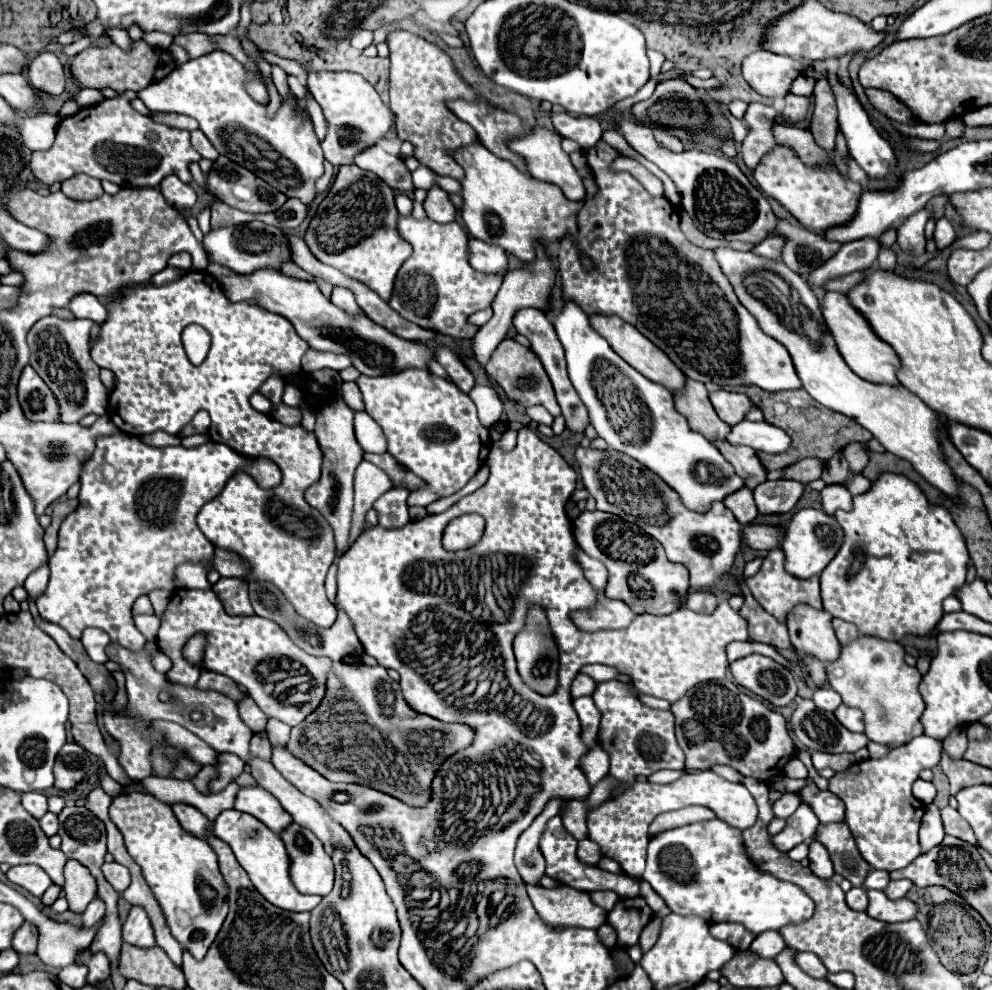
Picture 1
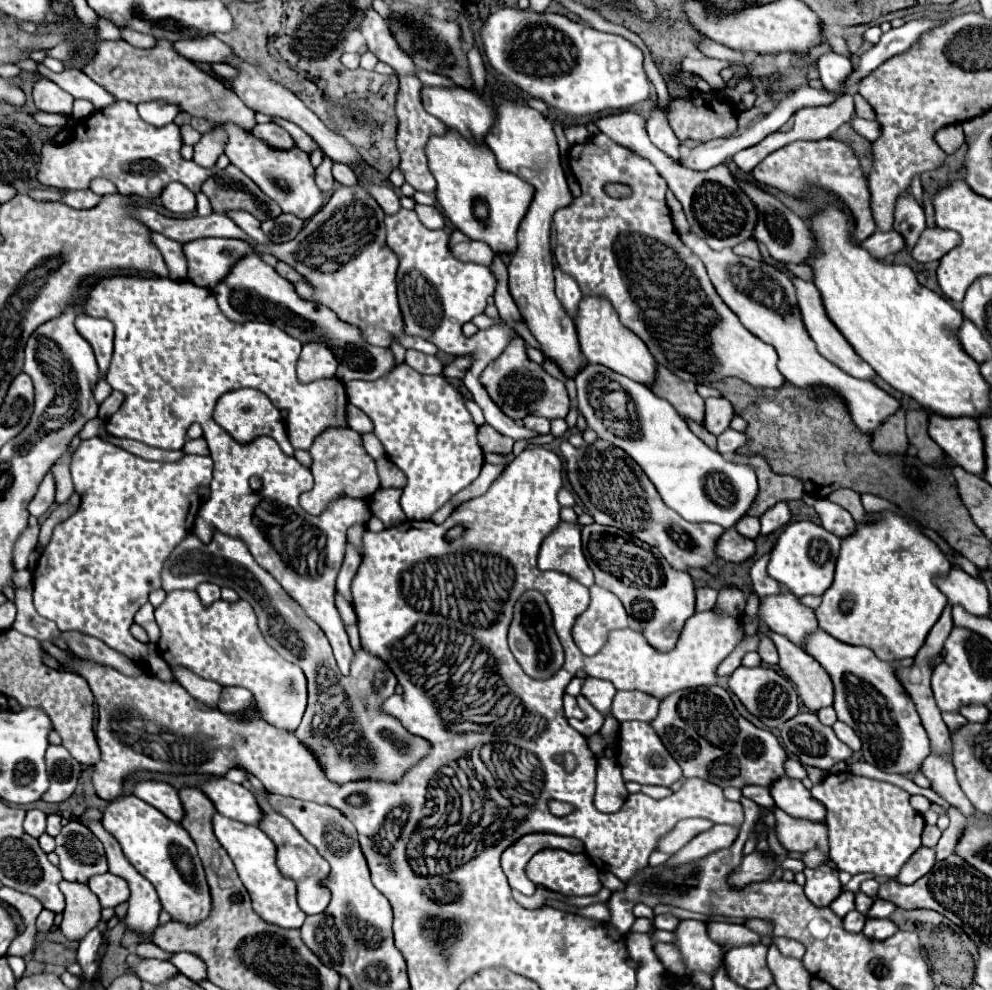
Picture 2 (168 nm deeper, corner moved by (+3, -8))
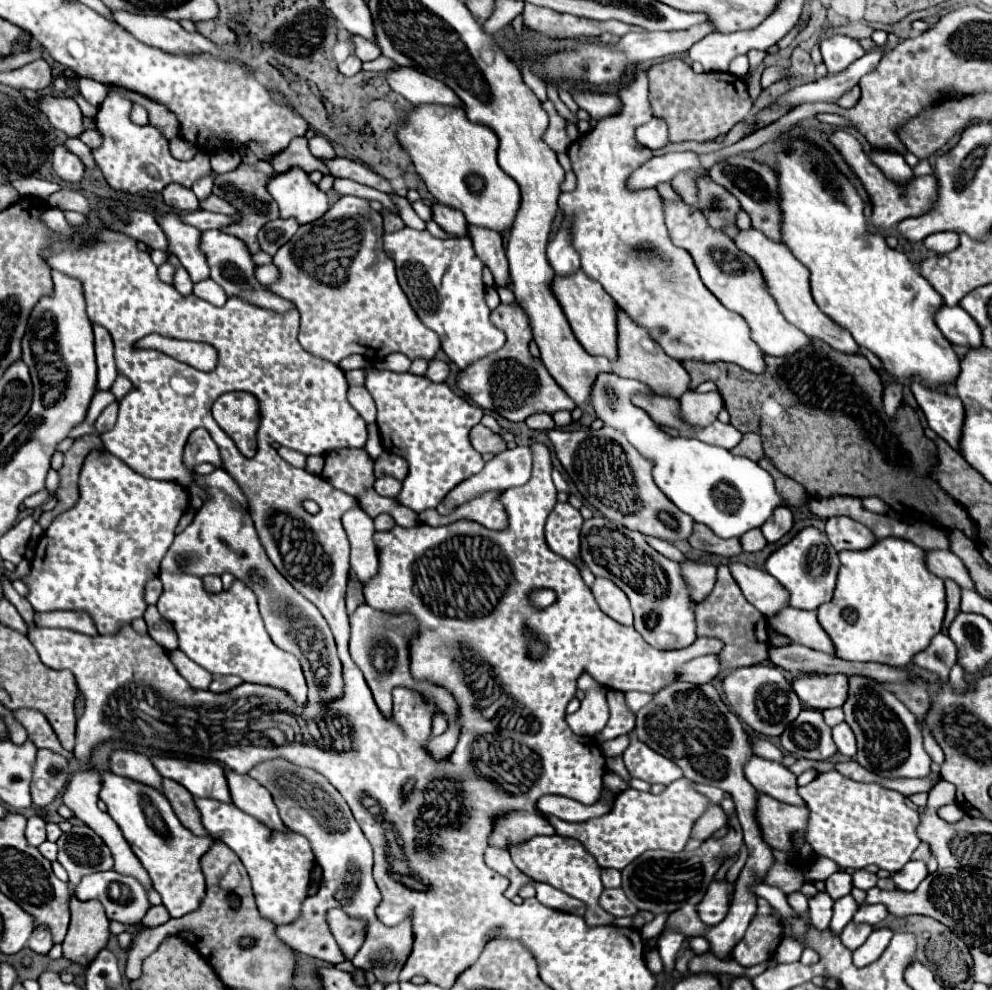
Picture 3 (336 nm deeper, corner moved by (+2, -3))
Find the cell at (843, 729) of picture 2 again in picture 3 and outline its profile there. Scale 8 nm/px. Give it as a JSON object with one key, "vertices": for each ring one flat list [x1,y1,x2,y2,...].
{"vertices":[[840,723,832,729,834,733,834,741,838,745,838,751,842,755,848,755,848,757,854,757,856,755,856,739,854,739,854,733,852,729,846,725,846,723]]}

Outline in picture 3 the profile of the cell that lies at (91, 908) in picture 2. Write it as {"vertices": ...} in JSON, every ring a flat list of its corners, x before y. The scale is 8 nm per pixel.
{"vertices":[[70,889,70,915,70,927,62,943,64,957,88,965,96,953,106,947,110,935,108,917,104,915,100,901,80,901,76,899,74,889]]}

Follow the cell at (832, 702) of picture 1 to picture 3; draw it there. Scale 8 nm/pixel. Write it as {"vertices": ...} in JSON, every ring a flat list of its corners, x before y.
{"vertices":[[824,709,822,715,824,715,824,719,826,719,826,725,830,725,830,727,834,727,834,725,838,725,838,723,844,721,842,709]]}

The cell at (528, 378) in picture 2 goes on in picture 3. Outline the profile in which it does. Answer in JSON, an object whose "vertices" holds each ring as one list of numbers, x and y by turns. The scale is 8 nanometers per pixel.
{"vertices":[[518,303,514,305,498,305,490,319,496,327,500,327,506,333,506,343,500,351,472,363,468,369,460,371,458,375,458,387,470,395,474,403,478,403,482,409,488,409,492,413,498,413,510,421,524,421,528,415,534,413,556,413,560,409,572,411,576,403,566,395,564,389,552,379,548,369,542,365,540,359,534,359,528,351,528,343,532,339,530,323,526,313]]}

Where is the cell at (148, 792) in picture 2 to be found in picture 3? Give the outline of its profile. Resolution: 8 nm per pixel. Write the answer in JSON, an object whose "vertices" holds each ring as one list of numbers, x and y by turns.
{"vertices":[[116,751,110,757,110,765,112,765,112,773,134,779,142,785,148,785,148,787,164,793,164,789,162,789,164,777,156,771,156,767,152,765,152,761,148,757,134,753,134,751]]}

